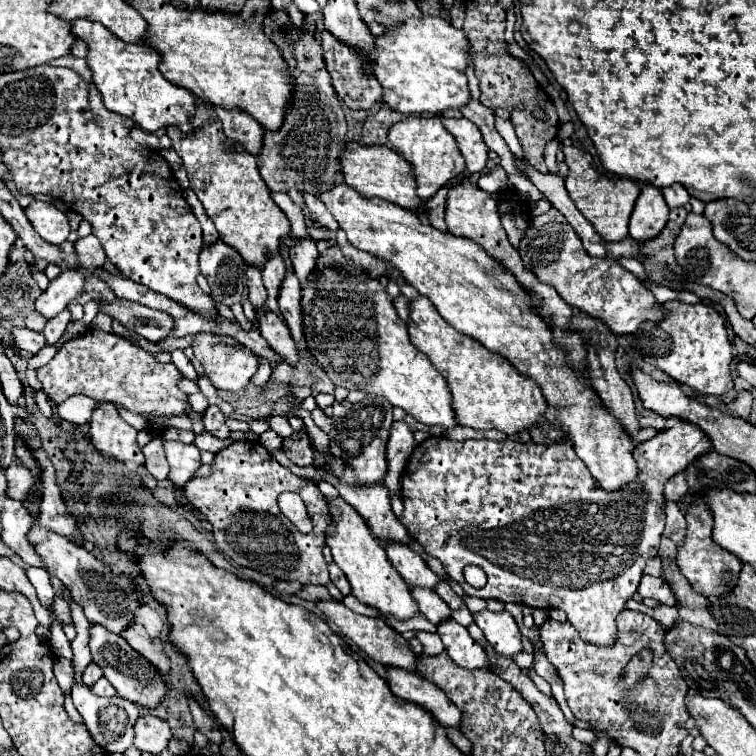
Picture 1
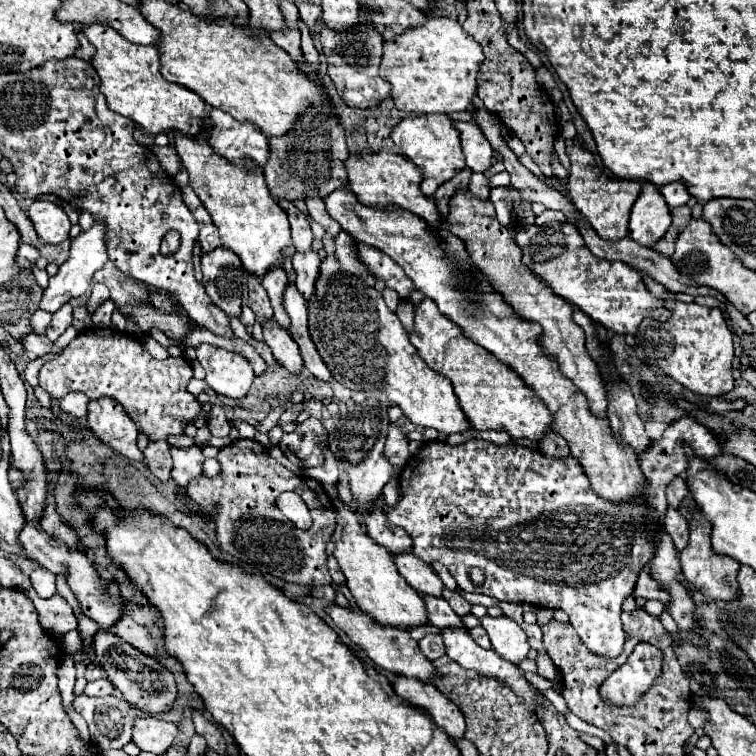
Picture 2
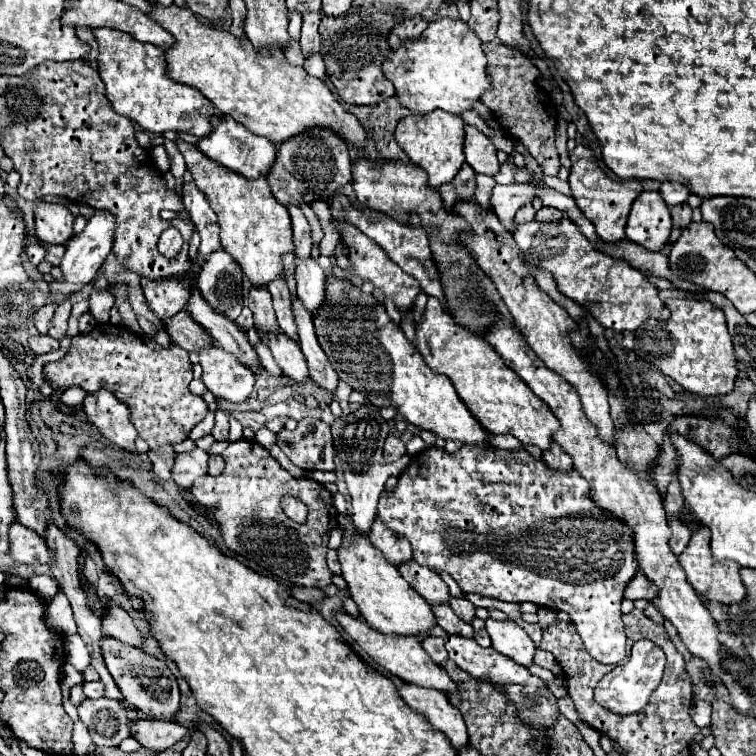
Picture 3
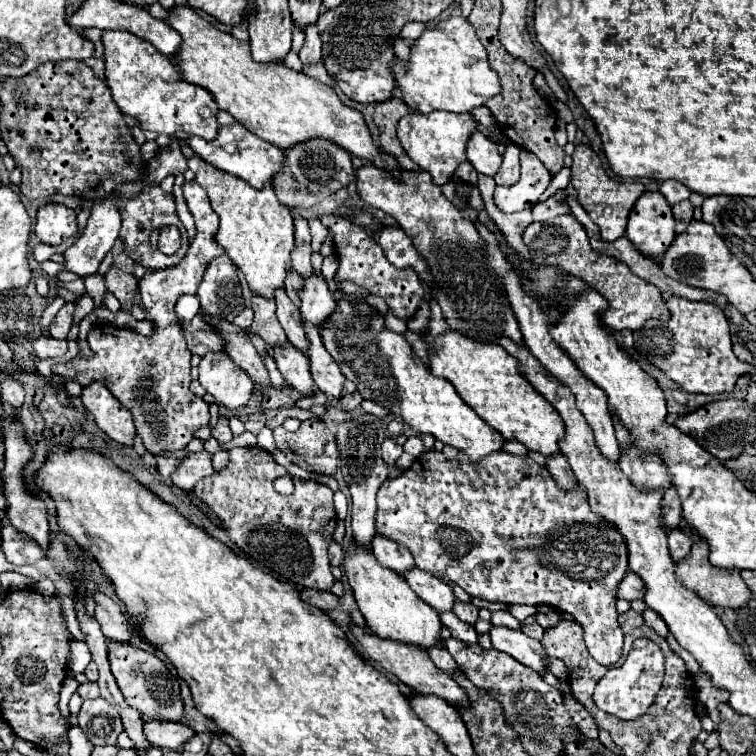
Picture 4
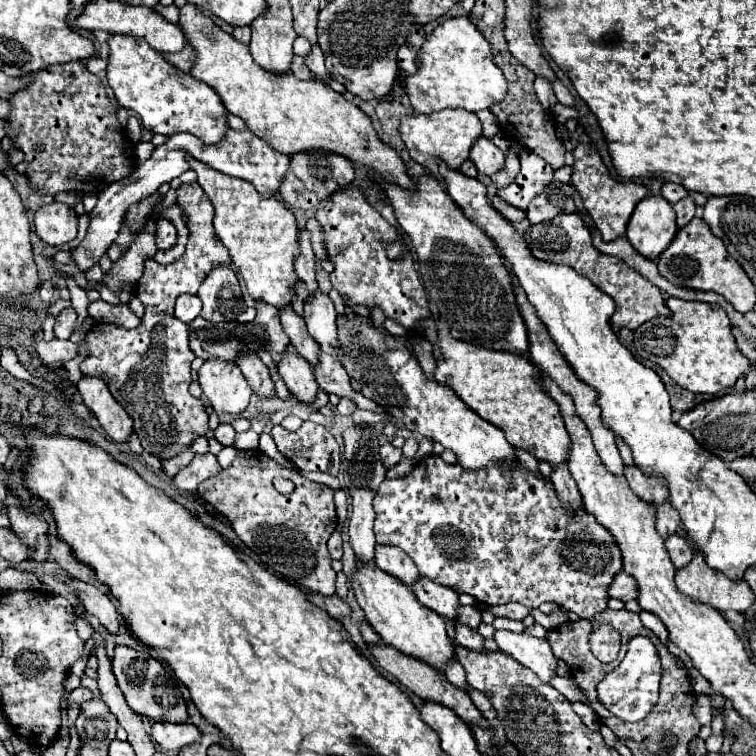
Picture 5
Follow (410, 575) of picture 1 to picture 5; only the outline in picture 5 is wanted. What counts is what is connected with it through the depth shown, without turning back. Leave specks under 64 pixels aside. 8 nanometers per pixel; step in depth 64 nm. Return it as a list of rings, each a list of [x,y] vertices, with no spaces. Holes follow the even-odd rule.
[[[420,576],[418,582],[414,584],[414,594],[420,600],[420,604],[430,608],[432,612],[442,616],[444,620],[448,620],[448,622],[456,620],[458,592],[454,592],[452,588],[440,586],[434,580]]]

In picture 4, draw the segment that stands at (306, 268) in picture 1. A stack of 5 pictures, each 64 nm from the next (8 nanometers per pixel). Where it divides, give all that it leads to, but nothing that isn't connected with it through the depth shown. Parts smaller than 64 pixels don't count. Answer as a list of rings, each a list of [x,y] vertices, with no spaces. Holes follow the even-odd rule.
[[[318,276],[306,280],[304,290],[300,292],[302,298],[302,320],[306,324],[314,324],[314,328],[324,328],[326,320],[334,314],[336,302],[326,286],[326,282]]]

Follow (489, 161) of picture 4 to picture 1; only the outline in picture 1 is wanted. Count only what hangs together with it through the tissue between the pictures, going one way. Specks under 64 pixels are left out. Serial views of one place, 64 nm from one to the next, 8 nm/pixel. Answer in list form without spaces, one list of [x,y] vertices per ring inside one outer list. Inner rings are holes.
[[[442,118],[442,122],[446,130],[454,134],[458,148],[466,160],[468,172],[482,172],[488,162],[488,146],[484,144],[478,126],[466,118],[460,118],[460,120]]]

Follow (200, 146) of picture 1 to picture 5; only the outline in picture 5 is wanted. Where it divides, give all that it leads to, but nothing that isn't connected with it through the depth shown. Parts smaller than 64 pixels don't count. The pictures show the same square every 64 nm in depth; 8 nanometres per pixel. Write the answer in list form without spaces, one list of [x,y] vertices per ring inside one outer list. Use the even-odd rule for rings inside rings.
[[[190,158],[188,164],[198,174],[198,184],[208,194],[208,198],[216,210],[216,214],[214,214],[216,236],[228,248],[232,264],[242,274],[250,296],[254,300],[266,302],[278,310],[288,308],[292,304],[292,298],[296,296],[296,286],[300,282],[296,272],[294,272],[294,260],[298,258],[298,226],[296,226],[296,218],[294,218],[292,210],[286,208],[286,204],[282,200],[278,200],[276,196],[270,196],[270,198],[260,196],[256,192],[256,188],[252,184],[248,184],[246,180],[238,180],[238,178],[220,174],[218,170],[214,170],[214,168],[210,168],[210,166],[194,160],[194,158]]]

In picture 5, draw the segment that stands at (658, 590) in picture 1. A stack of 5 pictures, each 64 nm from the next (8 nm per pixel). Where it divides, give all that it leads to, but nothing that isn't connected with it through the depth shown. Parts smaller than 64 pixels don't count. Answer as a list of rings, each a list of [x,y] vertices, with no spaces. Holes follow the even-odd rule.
[[[618,572],[610,584],[610,598],[628,602],[628,600],[636,600],[636,596],[638,596],[638,590],[636,590],[634,578],[628,576],[626,572]]]

